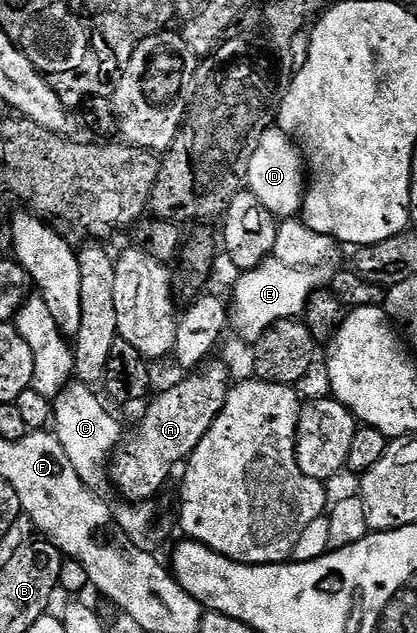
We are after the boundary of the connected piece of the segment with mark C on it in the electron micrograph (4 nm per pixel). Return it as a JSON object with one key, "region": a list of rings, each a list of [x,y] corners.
{"region":[[[78,379],[65,386],[52,404],[53,432],[83,483],[97,491],[99,487],[108,484],[109,462],[122,442],[123,434],[120,423],[91,390],[88,384]]]}

